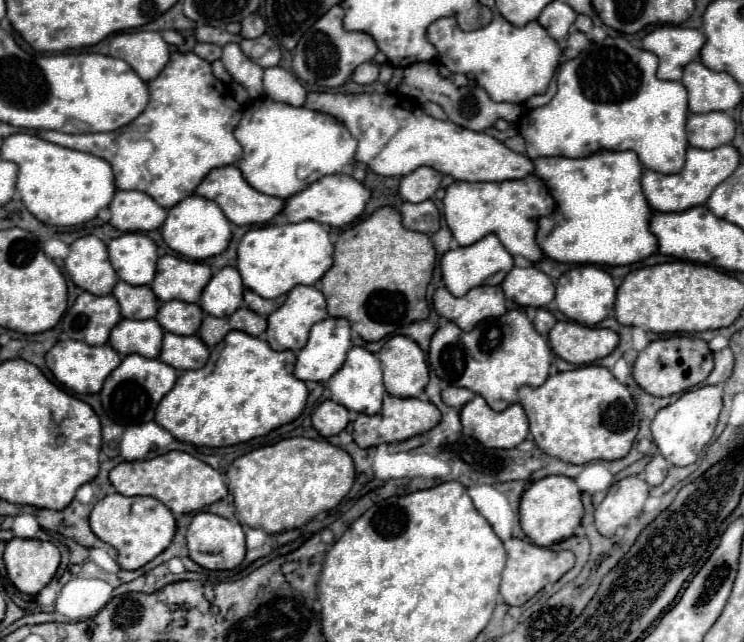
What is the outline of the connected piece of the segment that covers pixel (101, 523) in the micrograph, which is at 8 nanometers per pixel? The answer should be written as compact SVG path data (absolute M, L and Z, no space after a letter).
M113 493L95 503L91 511L91 529L101 541L117 549L117 563L121 569L139 569L171 543L175 535L175 517L155 497L125 497Z

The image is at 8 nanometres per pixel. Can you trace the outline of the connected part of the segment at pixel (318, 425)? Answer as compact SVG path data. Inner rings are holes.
M323 401L315 409L311 421L313 421L313 427L323 437L331 437L331 435L341 433L347 427L347 423L349 423L349 411L343 405L335 403L335 401Z

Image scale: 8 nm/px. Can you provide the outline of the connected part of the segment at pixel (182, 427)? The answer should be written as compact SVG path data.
M233 331L213 351L205 367L185 371L157 405L155 423L175 439L205 447L227 447L263 437L295 421L305 403L307 387L293 375L295 353L273 351L265 339Z

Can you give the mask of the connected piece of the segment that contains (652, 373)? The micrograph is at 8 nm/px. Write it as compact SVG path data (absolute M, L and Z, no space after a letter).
M669 337L649 343L649 347L645 347L639 353L633 365L633 377L639 383L639 387L645 389L649 395L669 397L699 385L701 381L707 379L711 369L713 369L713 353L703 339Z

